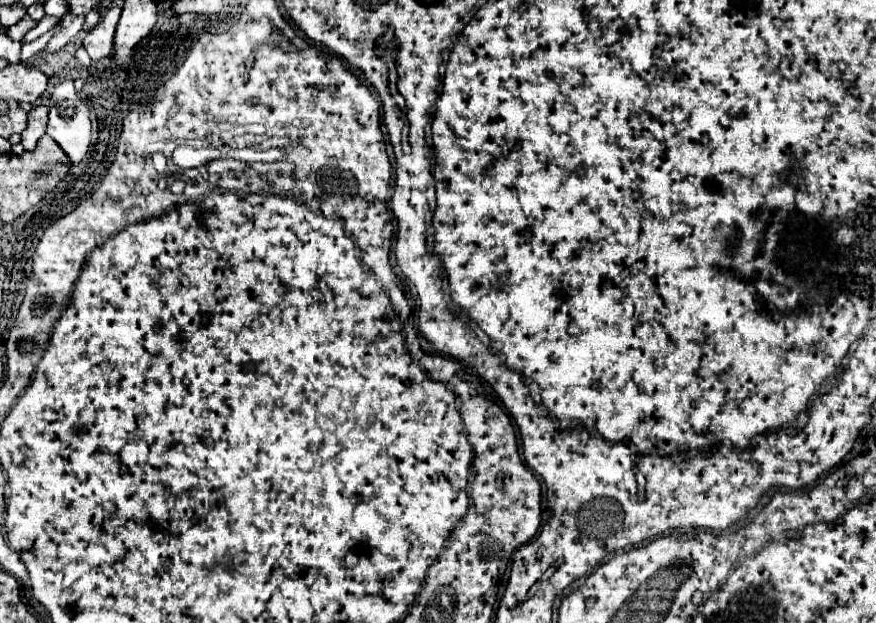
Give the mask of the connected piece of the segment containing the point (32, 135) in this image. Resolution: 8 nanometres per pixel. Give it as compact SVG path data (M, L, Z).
M38 105L28 113L28 127L22 131L22 145L26 151L32 151L38 143L38 139L46 133L48 125L48 107Z

